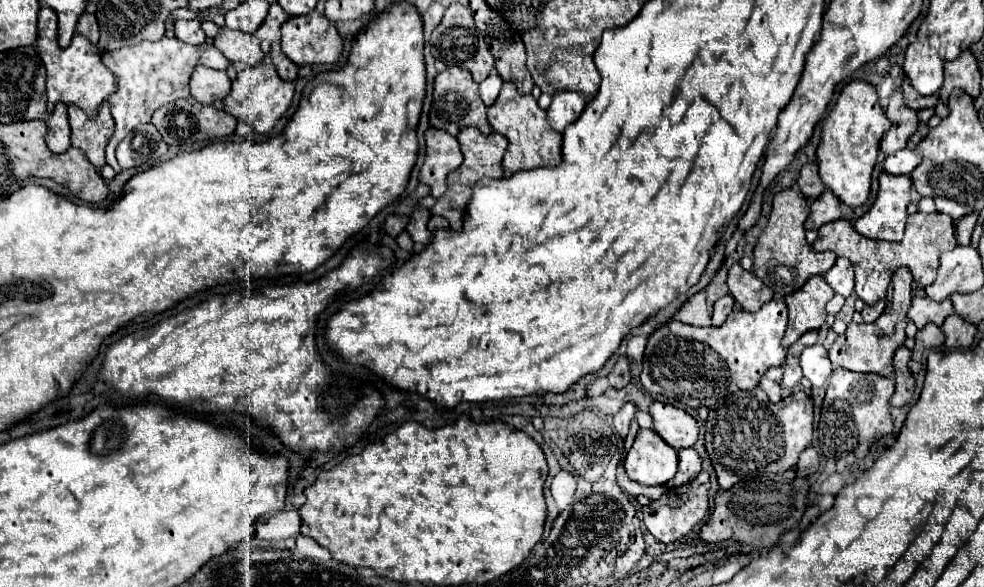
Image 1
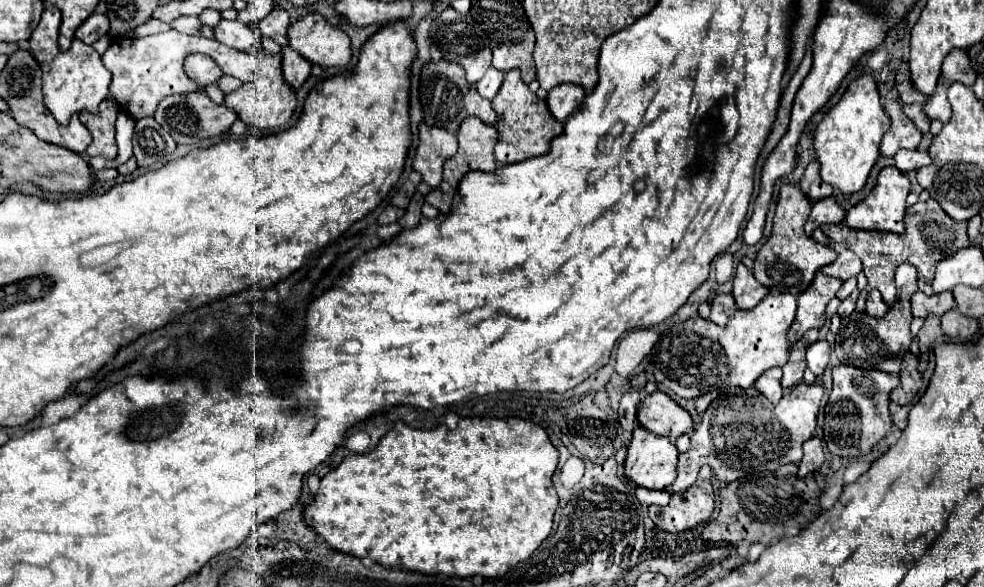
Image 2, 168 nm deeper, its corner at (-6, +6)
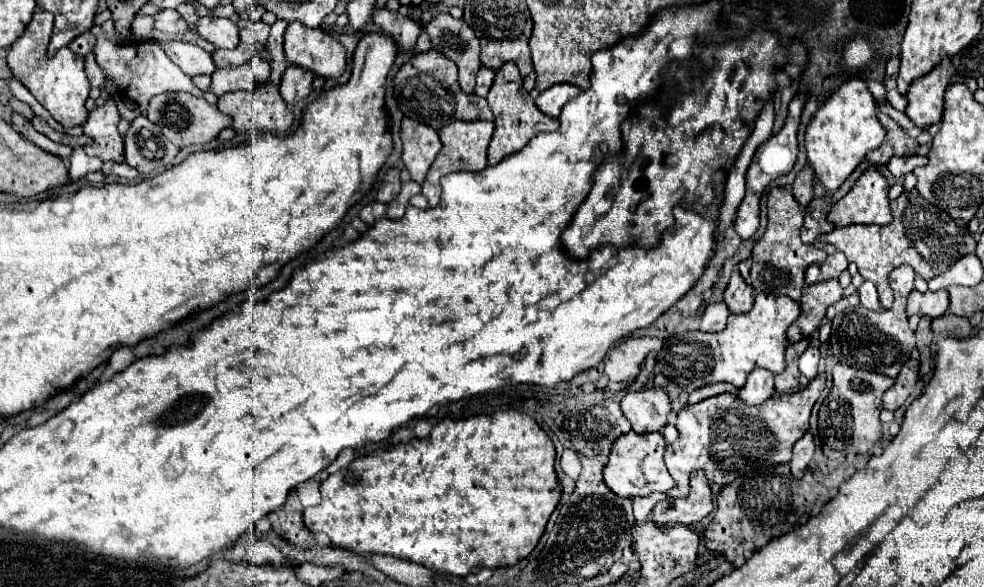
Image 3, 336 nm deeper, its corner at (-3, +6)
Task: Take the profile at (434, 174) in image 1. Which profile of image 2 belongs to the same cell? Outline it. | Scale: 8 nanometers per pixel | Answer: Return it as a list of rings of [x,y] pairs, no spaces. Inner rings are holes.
[[[420,124],[420,144],[414,160],[414,170],[422,174],[422,180],[430,188],[438,188],[442,182],[442,166],[458,150],[456,134],[444,128]]]

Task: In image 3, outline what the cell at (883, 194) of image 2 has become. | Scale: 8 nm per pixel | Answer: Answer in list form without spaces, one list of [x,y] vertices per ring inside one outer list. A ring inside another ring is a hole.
[[[867,168],[855,186],[831,206],[827,218],[835,226],[849,226],[849,224],[889,224],[891,210],[889,210],[889,184],[887,180],[875,170]]]

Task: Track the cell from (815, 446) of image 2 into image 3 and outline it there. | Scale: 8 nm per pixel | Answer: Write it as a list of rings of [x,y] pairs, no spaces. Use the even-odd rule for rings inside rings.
[[[807,432],[803,438],[799,438],[793,446],[793,458],[791,458],[791,474],[795,478],[801,478],[803,476],[803,470],[807,468],[809,460],[813,458],[813,452],[815,452],[815,442],[811,438],[811,434]]]

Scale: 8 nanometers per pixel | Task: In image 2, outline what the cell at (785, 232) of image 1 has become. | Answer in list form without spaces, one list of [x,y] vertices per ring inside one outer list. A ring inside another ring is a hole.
[[[784,184],[780,188],[772,236],[758,250],[754,268],[752,268],[756,280],[766,288],[770,288],[772,294],[782,294],[782,292],[790,292],[794,296],[802,294],[814,280],[816,272],[838,258],[838,254],[830,246],[818,244],[814,238],[806,236],[804,224],[810,216],[810,208],[812,208],[812,202],[806,198],[806,194],[798,186]]]

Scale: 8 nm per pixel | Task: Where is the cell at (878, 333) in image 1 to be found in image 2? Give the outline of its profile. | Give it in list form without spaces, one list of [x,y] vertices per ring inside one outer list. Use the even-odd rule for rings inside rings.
[[[902,264],[896,270],[896,290],[898,290],[898,298],[884,318],[874,320],[866,314],[852,314],[848,318],[842,318],[840,330],[836,334],[836,348],[834,348],[842,364],[850,364],[856,368],[866,368],[866,370],[884,370],[888,374],[900,372],[902,356],[908,352],[908,346],[912,342],[910,296],[918,290],[916,268],[912,264]]]

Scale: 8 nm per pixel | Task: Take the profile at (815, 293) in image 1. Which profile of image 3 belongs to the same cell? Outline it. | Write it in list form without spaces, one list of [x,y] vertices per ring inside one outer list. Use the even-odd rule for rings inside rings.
[[[829,280],[829,282],[807,286],[801,296],[801,314],[787,330],[789,342],[811,338],[811,334],[819,330],[827,308],[841,298],[843,298],[843,288],[839,286],[839,280]]]

